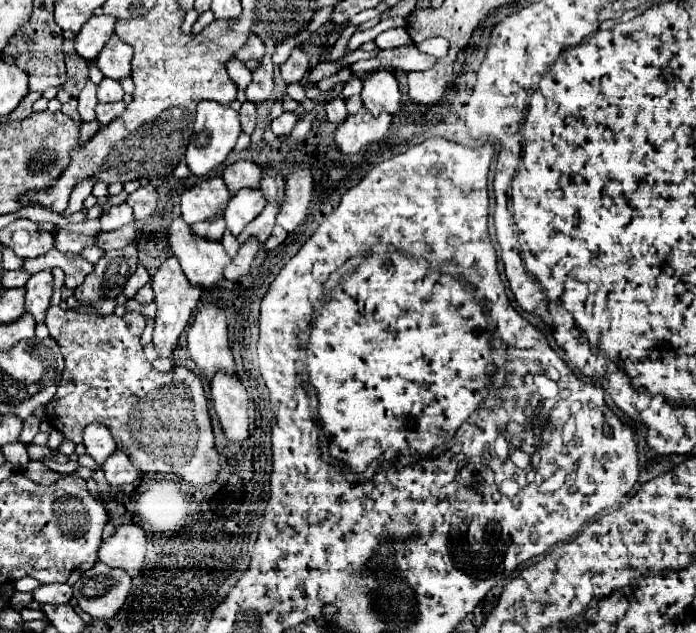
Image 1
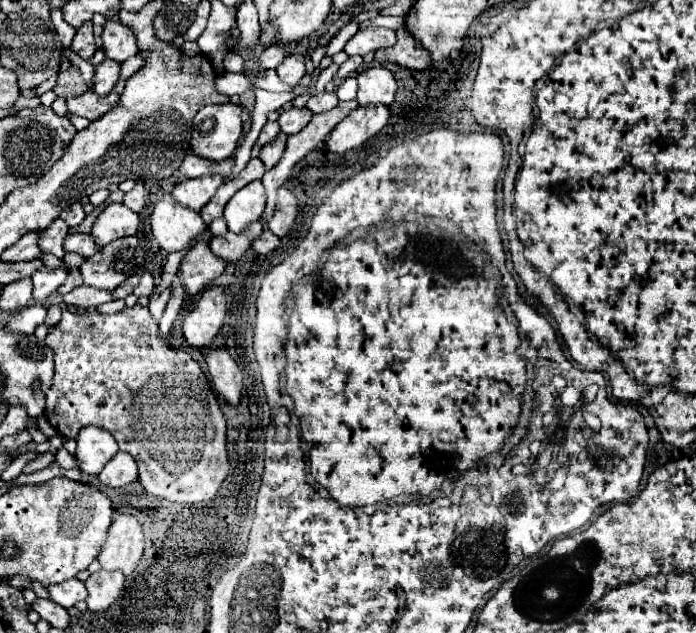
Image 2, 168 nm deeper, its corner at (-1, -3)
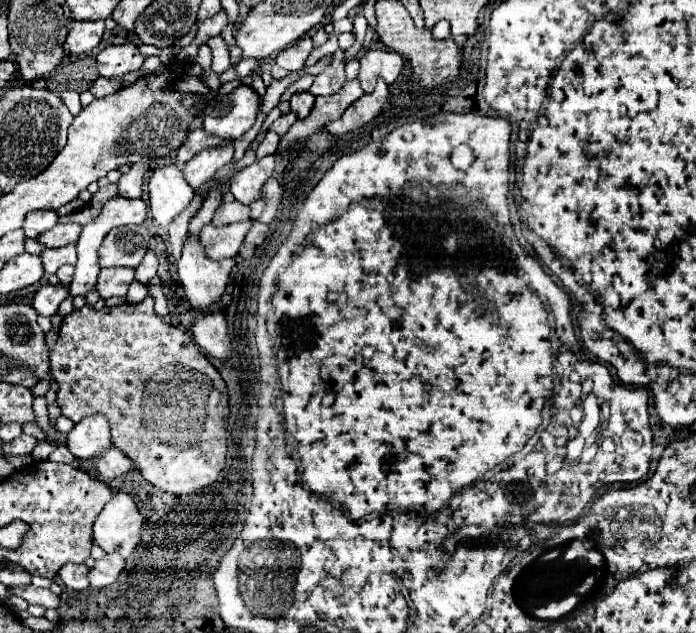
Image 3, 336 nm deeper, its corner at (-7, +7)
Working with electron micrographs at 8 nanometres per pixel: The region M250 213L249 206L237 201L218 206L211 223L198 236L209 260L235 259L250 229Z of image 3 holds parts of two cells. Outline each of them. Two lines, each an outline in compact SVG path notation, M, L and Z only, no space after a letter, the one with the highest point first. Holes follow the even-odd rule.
M241 202L221 203L215 211L211 223L216 227L236 225L251 220L250 208Z
M251 220L223 227L216 227L212 223L204 226L198 237L205 256L213 261L234 260L240 252L250 225Z

